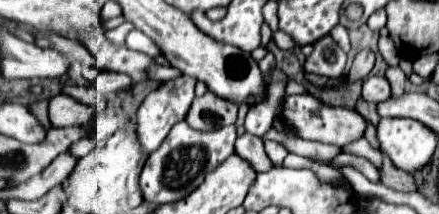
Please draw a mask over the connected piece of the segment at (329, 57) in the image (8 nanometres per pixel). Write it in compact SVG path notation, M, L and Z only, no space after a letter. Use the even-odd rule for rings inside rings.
M325 35L313 45L311 57L305 61L305 71L321 77L343 77L345 63L347 55L329 35Z

